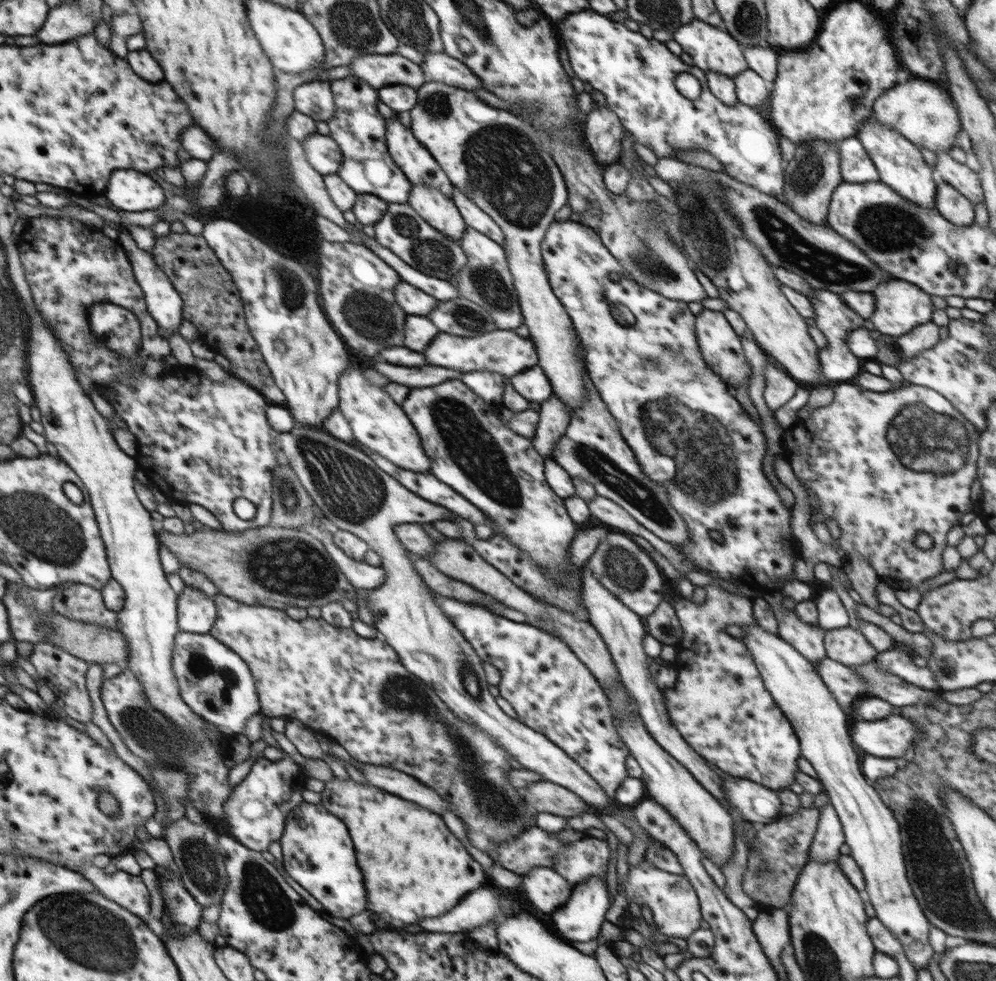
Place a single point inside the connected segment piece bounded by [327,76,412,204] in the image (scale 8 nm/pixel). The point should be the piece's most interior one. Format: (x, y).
(358, 128)

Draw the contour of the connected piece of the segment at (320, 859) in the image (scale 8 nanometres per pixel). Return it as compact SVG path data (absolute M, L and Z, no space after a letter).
M302 801L294 807L286 817L286 828L279 840L283 852L283 868L302 888L323 904L323 908L336 918L349 919L354 914L366 911L366 888L364 878L357 863L356 851L346 824L343 824L337 816L327 811L320 802L310 804Z

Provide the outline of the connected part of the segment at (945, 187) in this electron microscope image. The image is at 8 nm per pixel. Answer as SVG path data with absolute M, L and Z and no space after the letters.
M937 180L936 209L956 226L968 226L975 220L972 202L951 184Z

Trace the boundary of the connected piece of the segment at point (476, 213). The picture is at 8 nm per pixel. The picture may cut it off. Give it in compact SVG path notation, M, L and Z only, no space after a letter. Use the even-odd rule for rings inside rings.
M453 186L452 200L467 226L489 236L500 246L505 246L506 235L504 231L488 214L482 212L482 210L468 198L467 194L464 194L459 188Z

